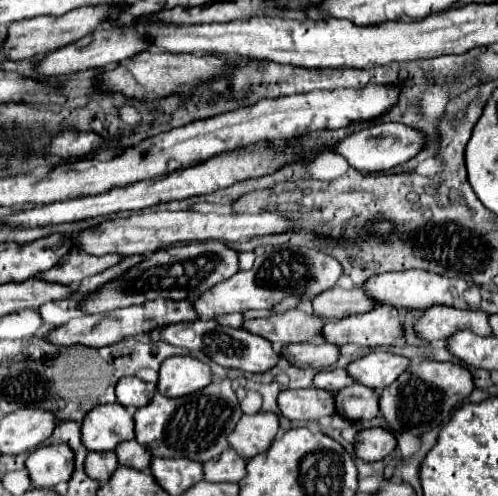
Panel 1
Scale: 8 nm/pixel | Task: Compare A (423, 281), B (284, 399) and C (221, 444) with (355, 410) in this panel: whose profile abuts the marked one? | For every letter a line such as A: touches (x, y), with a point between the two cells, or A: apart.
A: apart
B: touches (333, 402)
C: apart

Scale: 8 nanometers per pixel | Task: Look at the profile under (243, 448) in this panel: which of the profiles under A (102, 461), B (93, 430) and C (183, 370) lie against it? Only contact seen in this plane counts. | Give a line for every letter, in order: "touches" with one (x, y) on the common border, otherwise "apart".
A: apart
B: apart
C: apart

